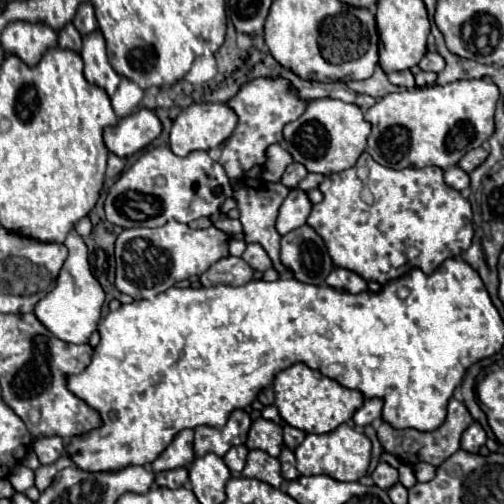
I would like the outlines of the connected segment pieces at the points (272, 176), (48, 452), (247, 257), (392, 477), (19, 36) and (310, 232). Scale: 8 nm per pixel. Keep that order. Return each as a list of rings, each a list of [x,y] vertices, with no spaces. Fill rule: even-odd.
[[[279,143],[269,145],[267,151],[265,151],[265,155],[267,155],[267,159],[265,159],[263,173],[261,173],[261,177],[265,181],[279,181],[281,175],[283,175],[283,171],[287,169],[287,165],[294,162],[291,154],[285,151]]]
[[[41,437],[33,443],[33,451],[37,453],[41,465],[49,465],[65,453],[65,441],[61,437]]]
[[[251,243],[251,245],[247,245],[247,249],[245,249],[245,253],[241,255],[241,259],[243,261],[247,261],[255,271],[267,271],[269,267],[271,267],[271,259],[269,259],[269,255],[265,253],[265,249],[261,247],[261,245],[257,245],[257,243]]]
[[[381,461],[377,467],[375,467],[375,471],[373,471],[373,481],[375,481],[375,485],[377,487],[381,487],[381,489],[389,489],[391,485],[395,485],[397,483],[397,469],[395,467],[391,467],[389,463],[385,463],[385,461]]]
[[[11,21],[1,33],[5,53],[15,53],[27,65],[35,65],[39,57],[57,45],[57,31],[49,25],[31,25],[29,21]]]
[[[309,225],[281,237],[281,261],[295,273],[295,279],[311,285],[325,285],[327,275],[333,271],[323,239]]]

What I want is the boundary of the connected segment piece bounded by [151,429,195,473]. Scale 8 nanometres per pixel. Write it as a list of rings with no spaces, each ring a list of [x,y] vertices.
[[[183,429],[175,435],[173,443],[151,463],[151,469],[155,473],[169,471],[177,467],[187,467],[195,459],[193,453],[193,429]]]

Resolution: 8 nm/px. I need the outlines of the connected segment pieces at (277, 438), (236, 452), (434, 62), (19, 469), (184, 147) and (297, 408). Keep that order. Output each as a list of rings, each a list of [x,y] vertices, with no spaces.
[[[259,417],[259,419],[255,419],[251,423],[245,445],[249,449],[261,449],[261,451],[269,453],[271,457],[279,457],[279,453],[283,449],[281,427],[277,423],[273,423],[273,421],[267,421],[267,419]]]
[[[239,445],[239,447],[231,447],[227,451],[227,455],[223,457],[223,461],[227,461],[227,467],[231,469],[233,475],[239,475],[243,471],[243,467],[245,467],[247,455],[249,455],[249,449],[245,445]]]
[[[433,51],[433,53],[427,53],[419,61],[419,67],[421,67],[421,71],[435,71],[435,73],[439,73],[439,71],[443,71],[445,61],[443,61],[443,57],[437,51]]]
[[[17,465],[15,469],[11,469],[7,479],[11,481],[15,491],[25,491],[25,489],[29,489],[35,483],[35,473],[29,467],[25,467],[25,465]]]
[[[193,103],[191,107],[183,109],[177,115],[177,119],[173,121],[169,147],[179,157],[185,157],[191,151],[199,151],[199,149],[209,151],[209,149],[225,143],[227,137],[231,137],[231,133],[235,131],[235,125],[237,125],[237,117],[229,105],[225,105],[225,103]]]
[[[295,363],[285,371],[277,373],[273,381],[275,389],[275,407],[279,415],[291,425],[305,433],[329,433],[335,431],[341,423],[349,421],[353,413],[363,405],[365,397],[359,391],[341,387],[337,381],[321,375],[319,371],[309,369],[303,363]]]

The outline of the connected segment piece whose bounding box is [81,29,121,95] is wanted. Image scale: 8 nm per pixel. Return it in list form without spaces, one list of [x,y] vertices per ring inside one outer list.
[[[95,29],[87,37],[83,37],[81,57],[83,57],[85,79],[93,85],[99,85],[109,95],[113,95],[121,77],[115,73],[115,69],[111,67],[111,63],[107,59],[105,37],[99,29]]]

